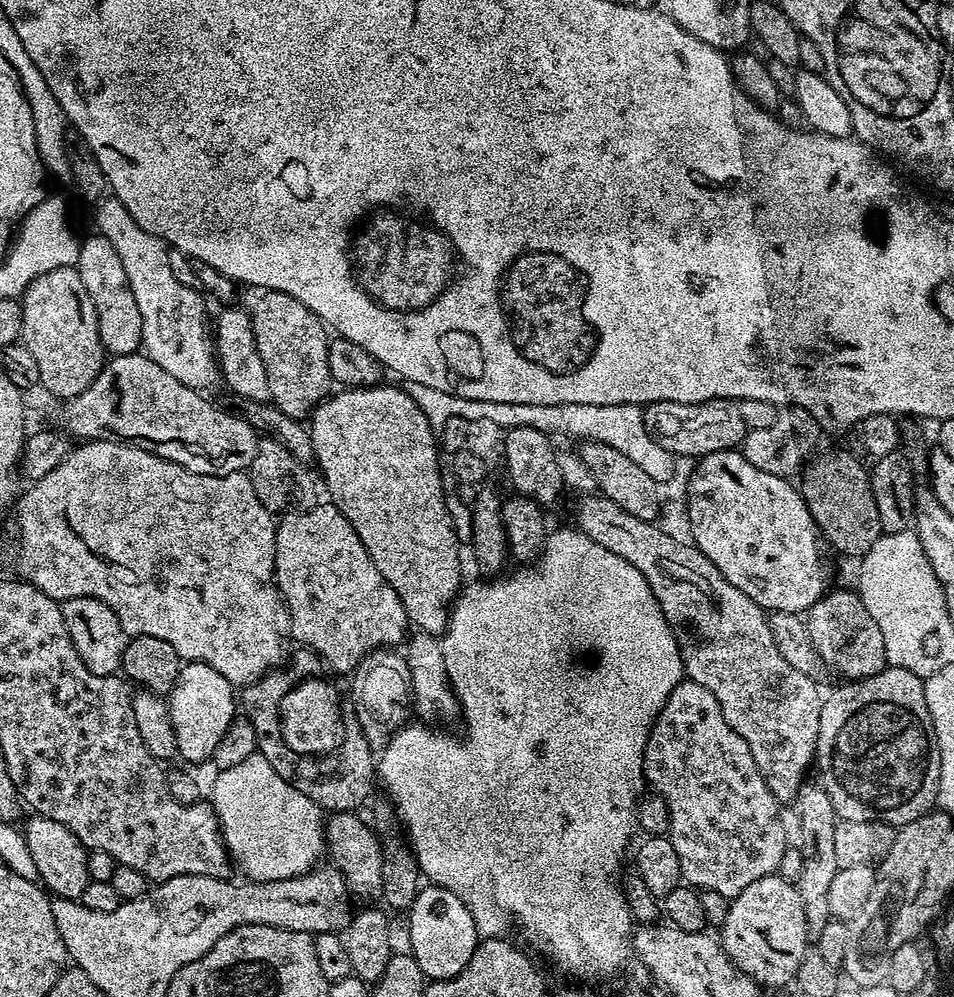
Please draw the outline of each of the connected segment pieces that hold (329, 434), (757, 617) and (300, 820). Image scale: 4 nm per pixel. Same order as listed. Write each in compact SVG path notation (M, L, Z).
M384 387L344 388L340 390L340 393L337 391L335 394L329 395L328 399L322 401L312 411L310 431L312 433L314 464L320 467L321 473L319 472L319 475L322 477L323 487L325 484L328 487L329 494L332 495L329 496L331 503L335 504L336 509L347 518L350 526L354 526L354 530L358 534L362 546L366 546L366 550L370 554L374 566L378 566L382 578L386 578L386 582L390 582L394 594L398 594L398 598L408 615L409 625L421 633L439 637L447 629L450 609L462 588L462 583L460 584L460 549L462 549L462 544L456 539L455 527L450 520L450 514L447 513L446 503L443 497L442 468L440 468L440 456L442 457L442 452L438 447L438 436L434 431L434 426L422 414L422 410L418 410L418 406L408 396L407 391L403 387Z
M584 494L577 500L580 501L576 504L575 527L579 531L584 532L586 538L598 542L598 546L606 546L606 550L618 554L618 558L630 562L630 566L634 566L634 570L638 570L638 574L642 574L642 578L646 578L646 582L650 586L650 590L654 594L654 598L658 602L658 606L662 610L662 614L676 639L676 645L684 663L685 677L698 682L698 686L706 686L706 690L710 690L710 694L714 694L714 698L718 698L718 706L722 706L722 714L726 718L726 722L730 722L734 734L740 735L746 742L746 746L750 746L750 754L754 754L754 763L758 766L766 786L770 786L770 790L776 796L776 799L781 802L787 802L787 800L788 802L795 801L798 790L809 779L808 767L811 764L813 767L814 761L817 759L816 747L820 737L822 692L816 689L817 681L813 677L802 674L802 670L794 670L794 666L790 666L790 662L786 662L786 658L782 658L782 653L778 650L778 646L774 646L774 634L770 634L770 626L768 625L768 616L765 609L759 608L750 597L742 594L742 590L738 590L738 586L730 586L730 582L726 582L726 578L722 578L722 574L716 569L714 562L710 562L710 558L706 558L706 554L698 551L696 545L687 539L684 539L685 541L679 540L679 535L665 531L663 527L657 526L651 520L634 518L634 514L626 514L622 510L622 506L610 502L610 498L606 498L603 494Z
M267 755L251 756L215 774L210 803L220 820L224 847L249 881L288 880L317 867L316 859L326 852L322 810L283 780Z

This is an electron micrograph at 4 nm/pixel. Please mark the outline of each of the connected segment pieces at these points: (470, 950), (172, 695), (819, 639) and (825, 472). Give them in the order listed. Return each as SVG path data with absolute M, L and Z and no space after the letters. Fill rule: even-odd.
M421 887L406 917L408 917L408 940L412 943L410 954L418 962L418 966L429 981L454 978L468 965L478 943L476 923L470 910L465 906L464 900L458 894L454 894L451 887Z
M185 663L180 669L172 691L167 693L166 703L174 726L176 751L179 759L192 764L207 761L212 751L222 742L222 734L237 715L234 686L218 670L210 670L205 664Z
M829 591L806 613L810 638L814 642L814 650L818 650L825 669L844 676L845 681L865 680L878 674L888 664L886 646L882 642L882 630L878 630L878 622L870 618L866 606L859 595L852 592Z
M847 450L819 456L803 469L804 481L798 484L800 493L820 528L821 536L829 545L844 556L862 558L882 534L874 494L871 493L869 469L861 461L855 460Z

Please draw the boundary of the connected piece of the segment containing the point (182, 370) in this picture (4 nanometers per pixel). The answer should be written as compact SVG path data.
M101 199L94 209L95 231L106 237L110 246L114 246L118 259L122 261L122 270L126 270L134 302L138 302L138 314L142 314L143 351L158 362L166 374L178 378L178 382L186 386L209 390L216 383L219 385L222 380L220 365L214 355L214 336L210 331L208 312L204 309L205 297L197 289L182 286L182 282L170 274L165 241L142 230L142 226L130 218L130 210L126 210L120 200Z

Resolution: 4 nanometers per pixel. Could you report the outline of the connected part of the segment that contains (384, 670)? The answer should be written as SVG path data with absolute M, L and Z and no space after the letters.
M376 649L369 652L360 661L352 673L348 696L353 712L362 726L367 744L373 751L381 751L392 740L395 732L399 731L408 721L412 708L411 674L406 665L405 657L395 649Z

